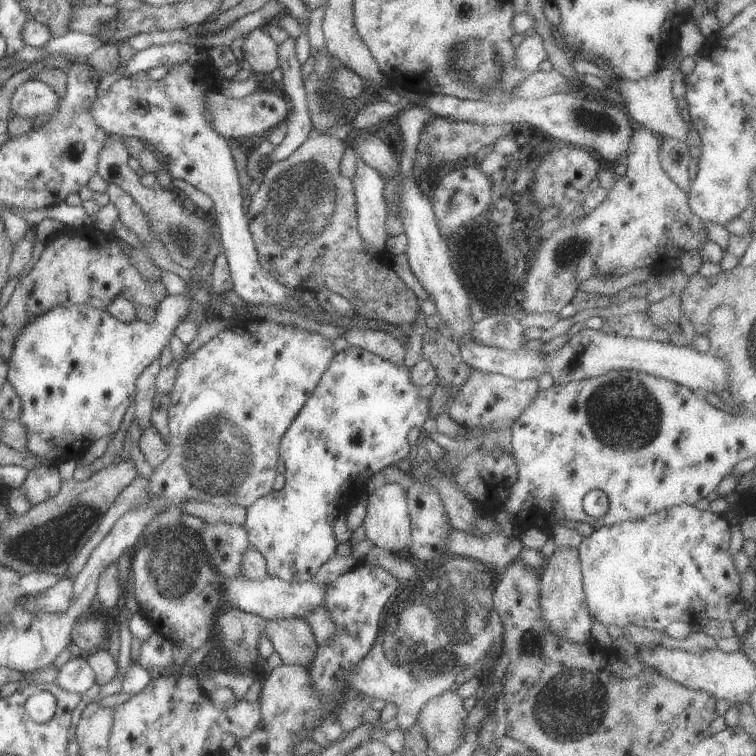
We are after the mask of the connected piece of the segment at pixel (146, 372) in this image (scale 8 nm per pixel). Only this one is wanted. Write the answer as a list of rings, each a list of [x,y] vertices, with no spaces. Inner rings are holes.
[[[155,358],[137,376],[135,380],[135,394],[133,404],[133,422],[139,424],[139,428],[145,428],[150,424],[150,414],[152,411],[152,399],[155,393],[155,379],[159,372],[159,360]]]

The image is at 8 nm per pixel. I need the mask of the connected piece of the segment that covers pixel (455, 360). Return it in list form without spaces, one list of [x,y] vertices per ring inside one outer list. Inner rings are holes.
[[[449,337],[435,338],[433,342],[422,341],[420,357],[425,357],[431,362],[431,366],[437,370],[436,376],[439,376],[437,379],[441,380],[441,386],[451,390],[457,390],[457,386],[465,382],[472,370],[461,362],[459,346]],[[438,352],[441,352],[439,359]]]

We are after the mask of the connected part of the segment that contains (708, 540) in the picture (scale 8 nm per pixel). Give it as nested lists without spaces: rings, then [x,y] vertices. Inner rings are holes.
[[[689,504],[665,508],[655,514],[631,521],[619,521],[607,527],[593,529],[577,546],[582,572],[585,604],[590,618],[608,626],[635,624],[658,633],[671,622],[685,622],[696,627],[705,620],[733,622],[740,616],[752,614],[739,590],[740,573],[735,570],[729,552],[730,526],[721,515],[701,511]]]

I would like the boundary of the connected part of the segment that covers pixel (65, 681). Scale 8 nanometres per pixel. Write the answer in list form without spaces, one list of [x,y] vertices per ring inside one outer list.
[[[84,656],[70,658],[55,674],[55,684],[59,688],[79,694],[81,698],[89,695],[93,683],[93,670]]]

